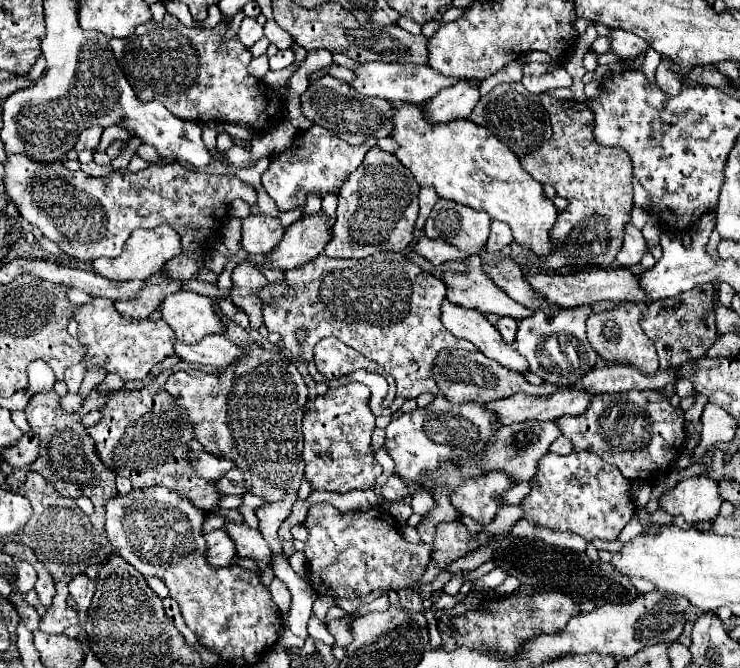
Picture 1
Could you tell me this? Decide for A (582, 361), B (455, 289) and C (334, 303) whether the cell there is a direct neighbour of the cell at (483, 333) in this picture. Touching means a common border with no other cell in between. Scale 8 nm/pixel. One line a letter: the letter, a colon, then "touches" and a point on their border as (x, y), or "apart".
A: touches (522, 355)
B: touches (464, 306)
C: touches (450, 331)

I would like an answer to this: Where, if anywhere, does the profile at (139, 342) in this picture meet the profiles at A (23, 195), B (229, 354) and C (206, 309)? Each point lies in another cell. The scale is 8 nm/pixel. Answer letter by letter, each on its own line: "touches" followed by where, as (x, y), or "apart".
A: apart
B: touches (173, 347)
C: touches (170, 327)

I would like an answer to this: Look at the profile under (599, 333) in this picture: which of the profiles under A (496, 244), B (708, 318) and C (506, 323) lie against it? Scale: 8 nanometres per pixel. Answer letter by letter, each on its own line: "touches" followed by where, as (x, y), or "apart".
A: apart
B: touches (649, 337)
C: apart

